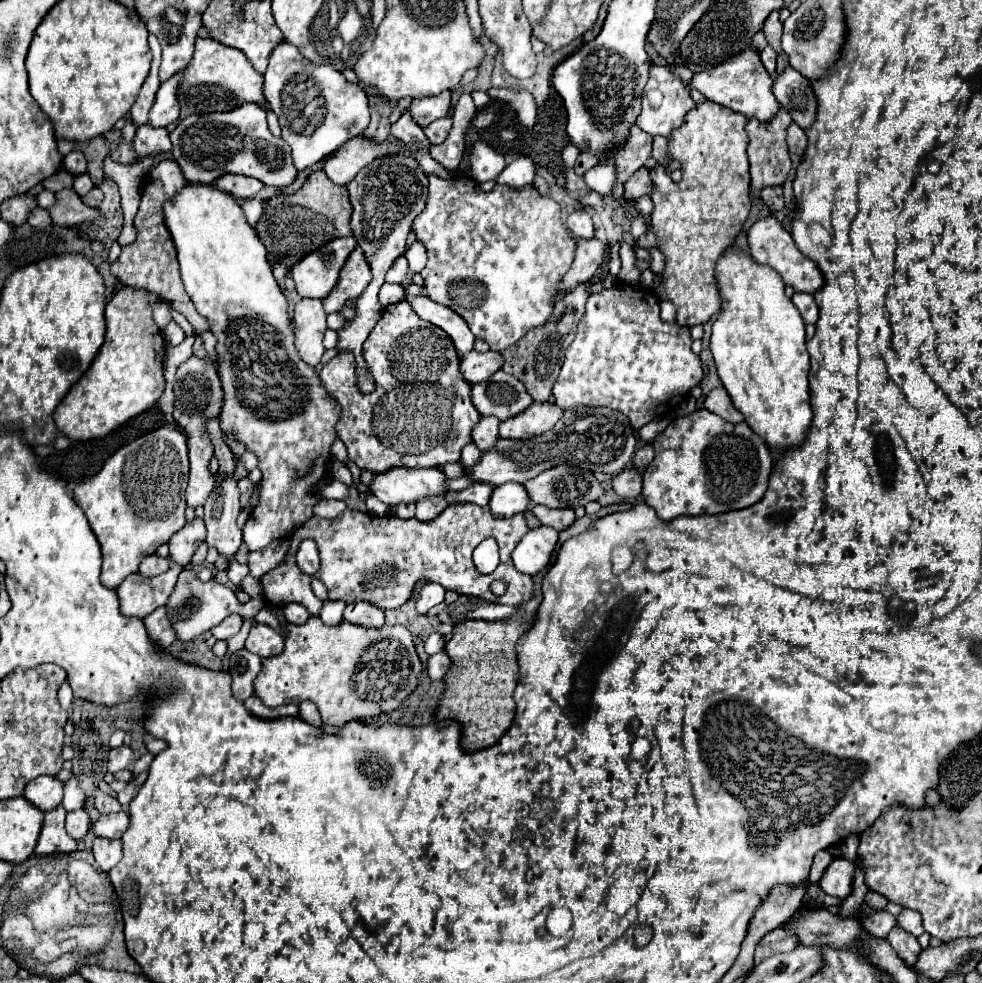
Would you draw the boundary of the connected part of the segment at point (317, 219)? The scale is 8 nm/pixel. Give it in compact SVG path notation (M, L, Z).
M323 170L313 172L305 184L295 194L275 194L267 202L267 214L257 224L257 236L267 248L269 262L281 260L293 266L301 256L317 250L321 244L349 236L351 234L351 220L353 206L349 202L349 192L345 186L333 184Z

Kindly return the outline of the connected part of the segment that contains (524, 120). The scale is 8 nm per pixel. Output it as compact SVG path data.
M491 88L487 94L493 98L493 100L505 100L513 106L513 110L517 112L517 118L523 126L527 128L533 128L535 126L535 114L537 114L537 108L535 108L535 100L529 92L519 92L519 90L503 90L503 88Z

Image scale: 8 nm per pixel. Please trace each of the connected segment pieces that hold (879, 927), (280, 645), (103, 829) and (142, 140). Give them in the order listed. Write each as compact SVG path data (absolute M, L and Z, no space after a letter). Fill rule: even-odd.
M885 910L873 912L873 914L865 916L863 922L865 922L867 932L873 934L873 936L877 936L877 938L885 938L885 936L891 932L891 928L897 924L897 922L895 922L895 916L891 916L891 914L885 912Z
M253 624L251 632L245 640L245 648L259 654L261 658L271 658L271 656L279 656L283 652L285 638L277 630L269 628L265 624Z
M127 812L99 816L99 820L91 826L95 836L105 836L105 838L121 838L127 832L127 828L129 828L129 814Z
M139 126L133 138L133 148L139 156L169 150L169 132L157 126Z

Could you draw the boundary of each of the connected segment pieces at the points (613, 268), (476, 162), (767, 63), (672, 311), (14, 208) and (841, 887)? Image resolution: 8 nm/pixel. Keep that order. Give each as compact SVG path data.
M615 243L610 248L610 260L608 262L609 273L613 276L617 276L621 268L621 261L618 255L620 244Z
M477 141L471 146L470 164L470 174L477 182L493 180L505 168L503 156L482 141Z
M765 48L765 50L761 50L759 52L759 56L761 56L761 62L763 62L763 66L767 68L767 72L771 74L771 76L775 76L775 64L777 64L777 52L773 50L773 48Z
M663 300L663 302L661 302L661 318L663 318L665 322L669 322L669 324L675 324L675 322L677 322L677 320L675 320L675 314L677 314L675 304L671 304L669 300Z
M27 192L11 196L1 204L1 218L11 222L13 226L21 226L27 222L29 214L37 208L37 196L29 196Z
M835 858L825 876L821 878L819 886L829 894L835 896L839 900L845 900L845 896L849 896L849 892L853 890L853 876L855 876L855 864L849 860L841 860Z

